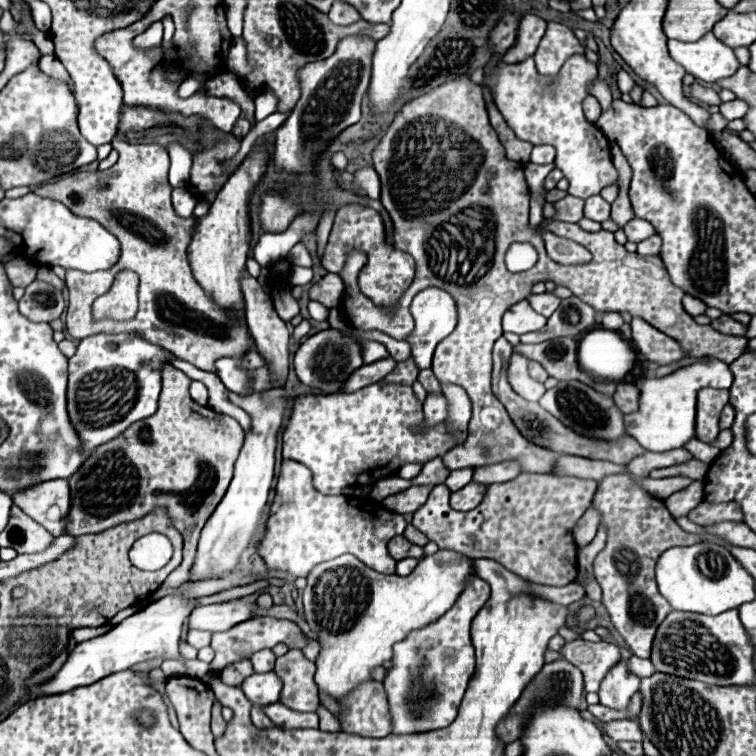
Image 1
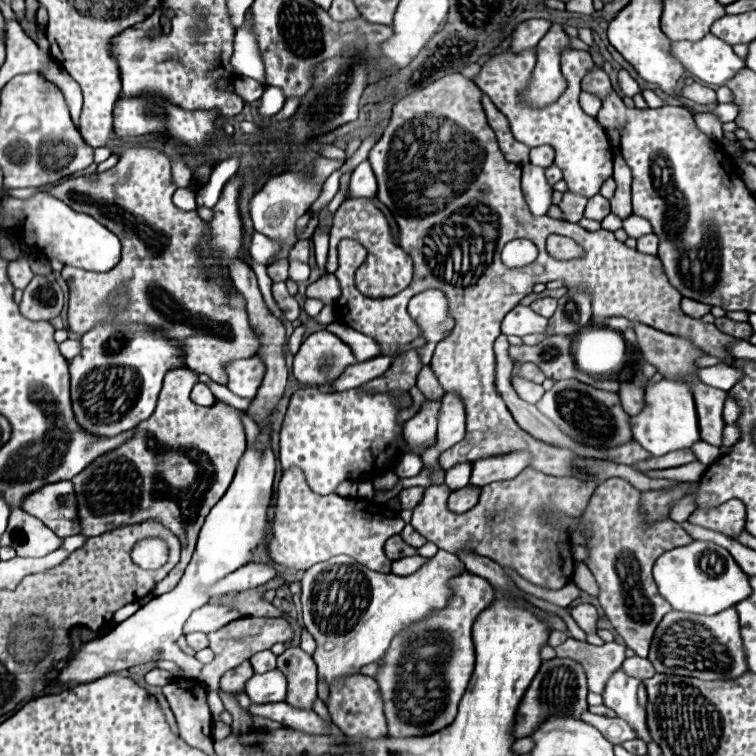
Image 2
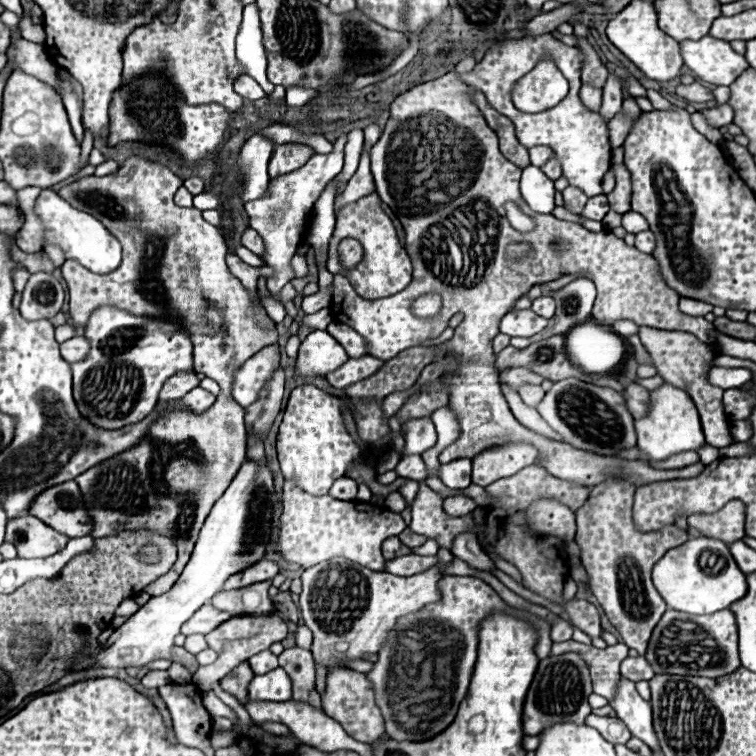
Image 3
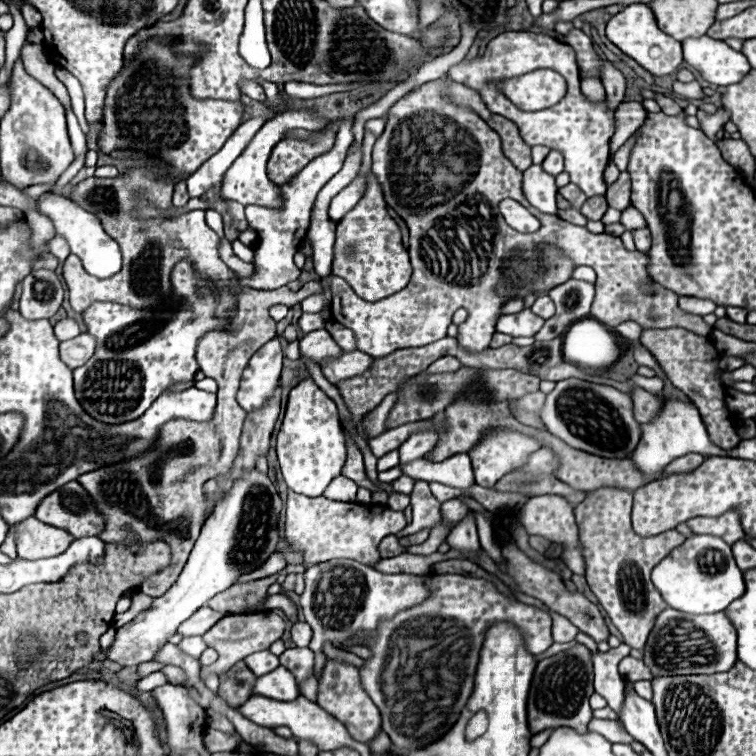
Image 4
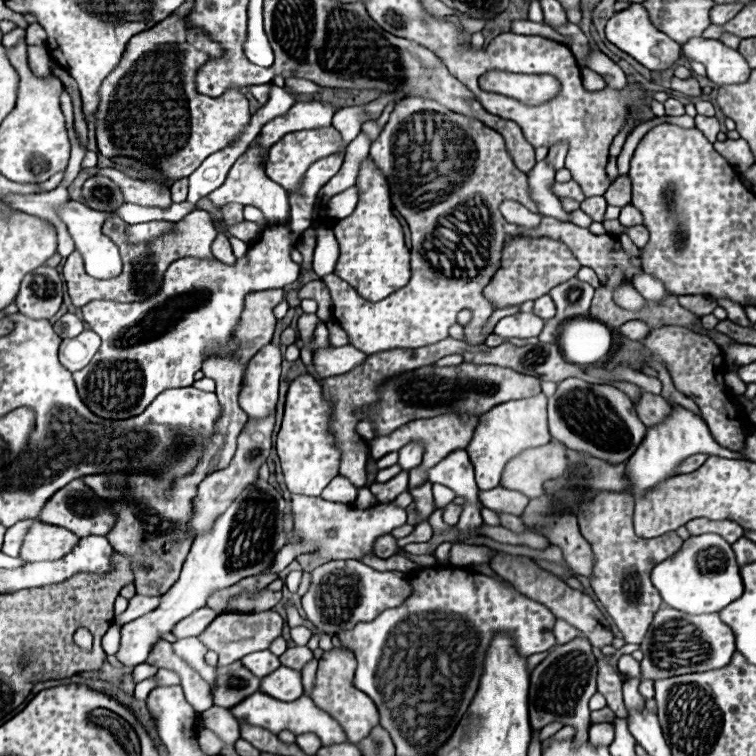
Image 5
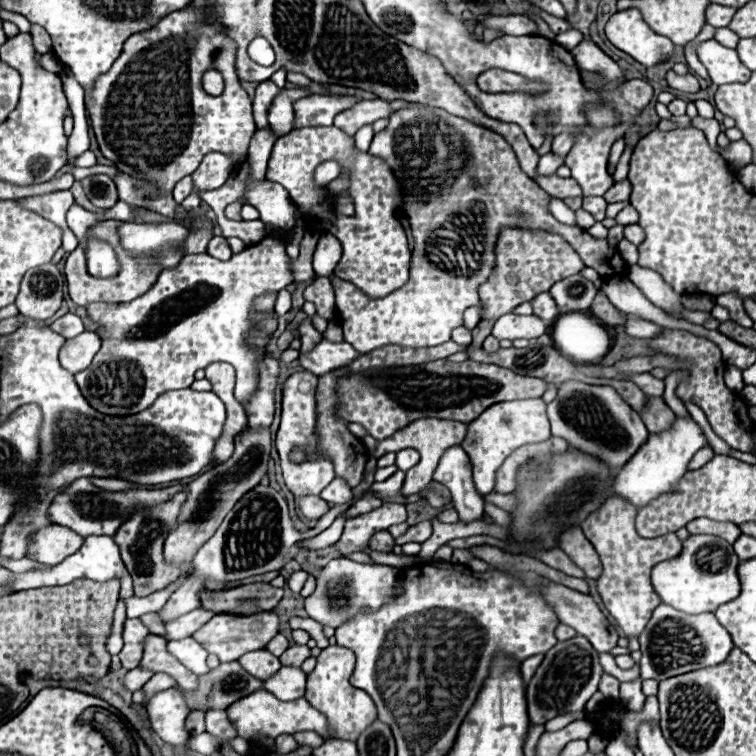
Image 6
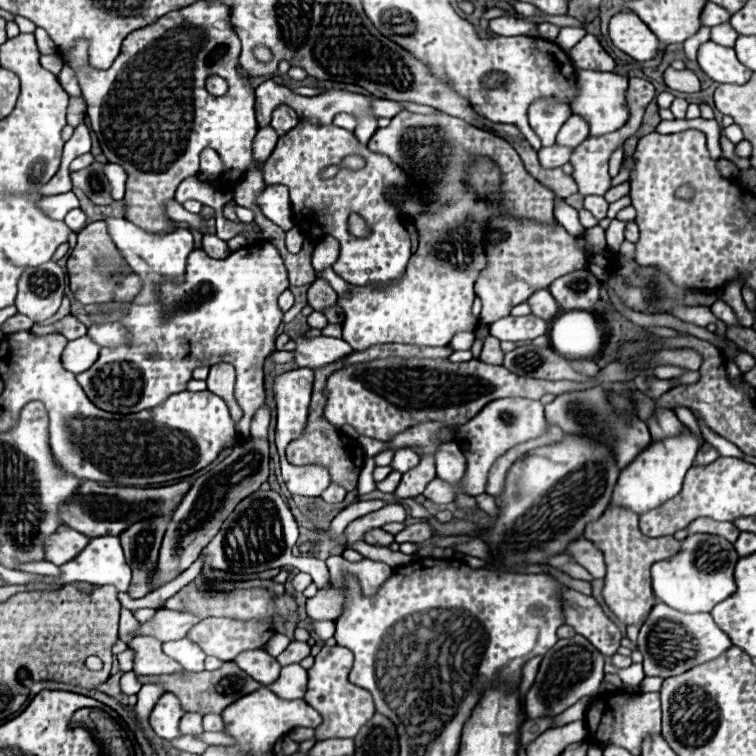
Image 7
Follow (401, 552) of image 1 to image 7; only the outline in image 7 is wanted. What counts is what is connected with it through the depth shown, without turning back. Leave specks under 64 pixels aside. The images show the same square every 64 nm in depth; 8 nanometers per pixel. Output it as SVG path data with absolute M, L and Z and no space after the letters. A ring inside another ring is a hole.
M372 528L364 534L364 542L368 544L374 544L374 546L390 546L394 542L394 536L392 534L386 534L384 530L380 528Z

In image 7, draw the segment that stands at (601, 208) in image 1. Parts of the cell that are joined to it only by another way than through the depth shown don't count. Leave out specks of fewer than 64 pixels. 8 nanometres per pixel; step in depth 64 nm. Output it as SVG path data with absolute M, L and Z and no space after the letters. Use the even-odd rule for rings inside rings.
M588 196L588 198L584 200L584 208L590 210L596 220L602 220L602 218L606 218L608 202L606 202L602 196Z

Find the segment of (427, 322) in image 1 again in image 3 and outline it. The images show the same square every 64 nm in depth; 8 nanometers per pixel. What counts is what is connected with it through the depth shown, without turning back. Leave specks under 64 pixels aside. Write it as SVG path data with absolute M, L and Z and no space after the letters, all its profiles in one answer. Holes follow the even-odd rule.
M428 294L428 296L424 296L424 298L418 298L418 300L414 302L412 310L414 310L414 314L418 314L420 318L430 318L430 316L438 314L438 310L440 310L440 298L436 298L436 296L432 296L432 294Z

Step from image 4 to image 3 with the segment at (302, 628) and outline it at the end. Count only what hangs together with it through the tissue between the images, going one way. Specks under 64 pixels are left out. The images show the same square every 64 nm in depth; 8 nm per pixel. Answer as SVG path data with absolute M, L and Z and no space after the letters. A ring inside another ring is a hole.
M300 624L300 626L296 628L296 644L298 644L298 646L312 646L312 632L310 632L308 626Z

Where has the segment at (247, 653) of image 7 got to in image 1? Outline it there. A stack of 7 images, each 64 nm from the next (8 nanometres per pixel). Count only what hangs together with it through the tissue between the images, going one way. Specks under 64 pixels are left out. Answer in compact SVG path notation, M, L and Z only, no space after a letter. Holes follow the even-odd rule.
M260 650L258 654L252 654L250 656L250 660L252 660L252 664L254 664L254 670L258 672L258 674L262 674L262 672L272 672L274 670L274 660L276 660L276 656L272 654L272 650Z

